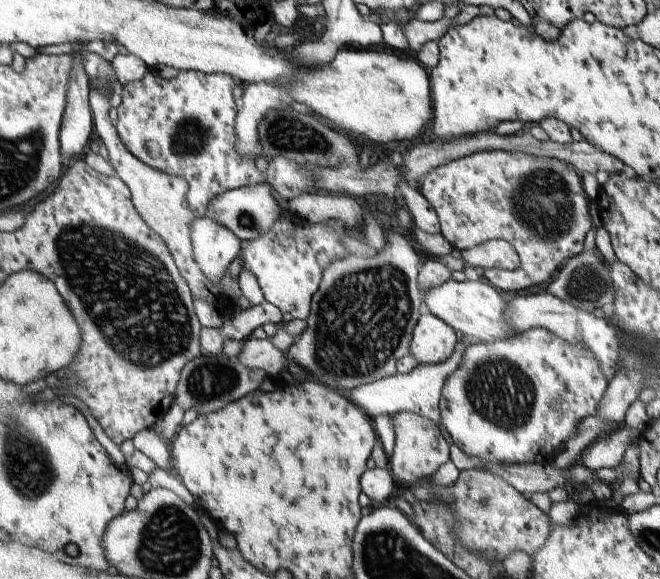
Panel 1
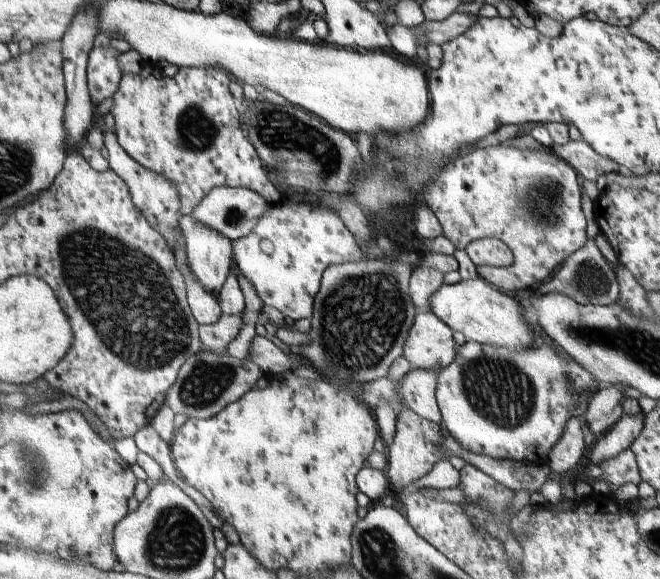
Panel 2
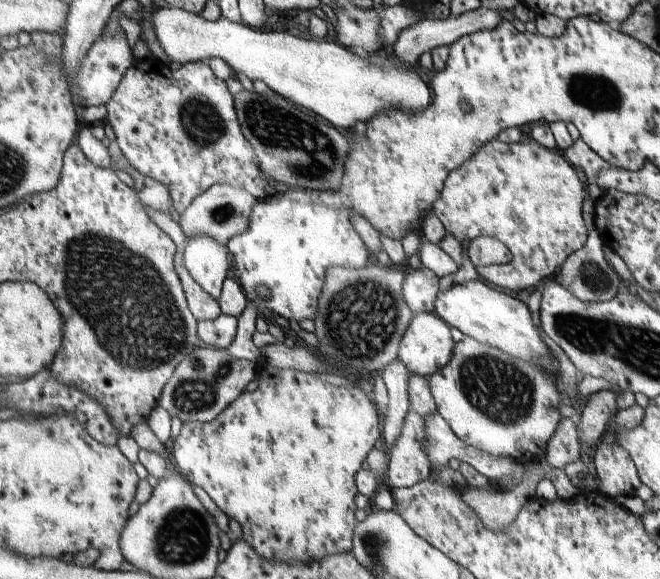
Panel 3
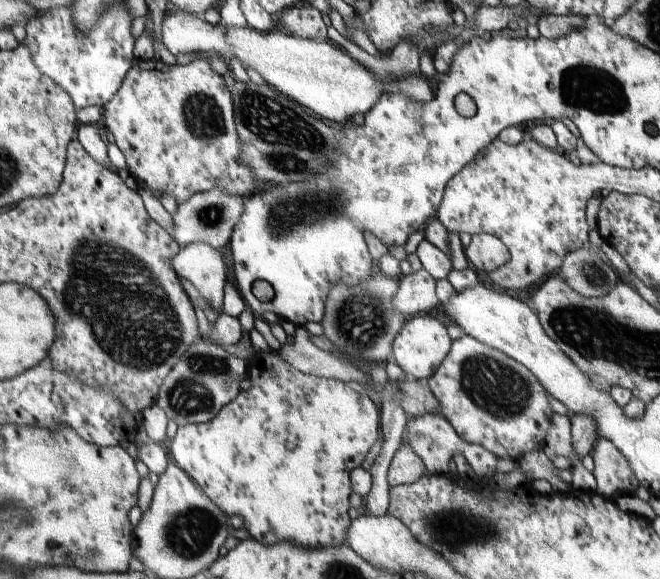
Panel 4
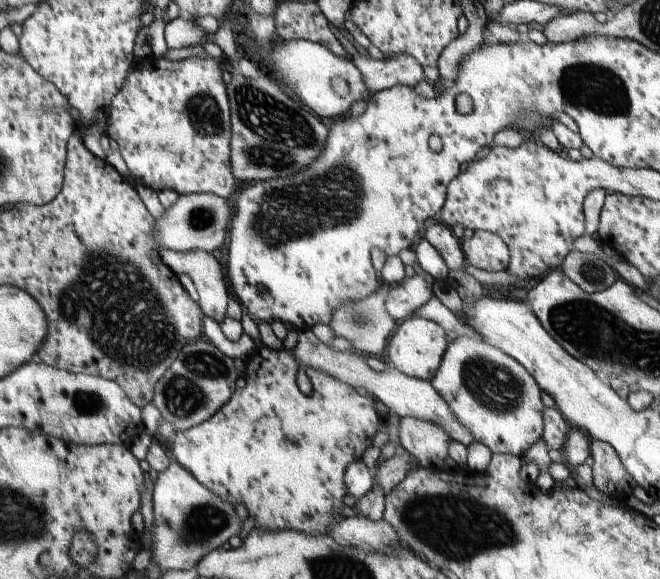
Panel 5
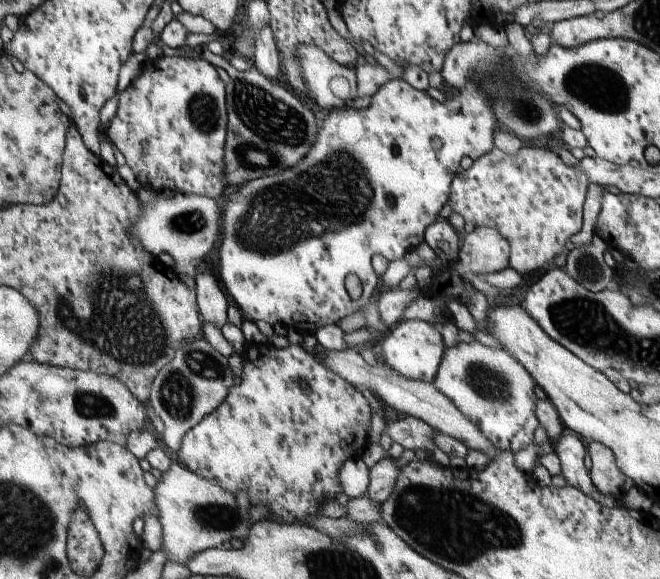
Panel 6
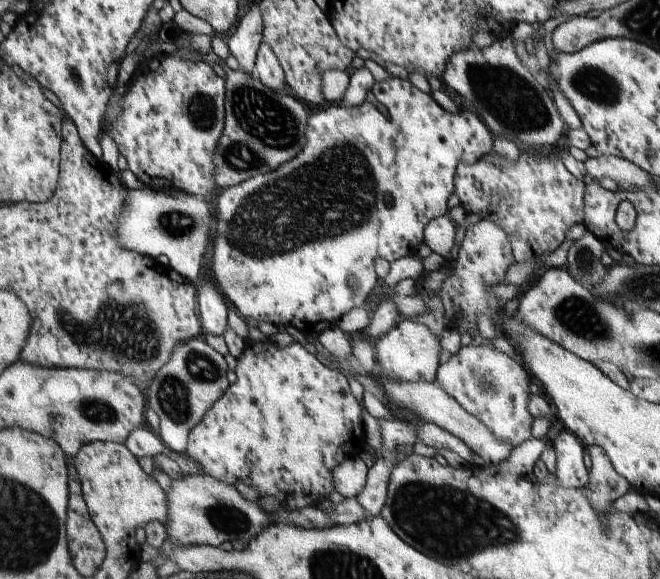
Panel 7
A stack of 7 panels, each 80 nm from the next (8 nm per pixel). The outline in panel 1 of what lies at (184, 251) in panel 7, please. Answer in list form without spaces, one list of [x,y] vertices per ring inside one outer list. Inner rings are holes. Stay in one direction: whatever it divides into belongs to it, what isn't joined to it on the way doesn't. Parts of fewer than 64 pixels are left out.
[[[268,182],[230,189],[213,198],[206,211],[206,217],[212,217],[226,225],[241,240],[251,241],[272,228],[275,220],[278,220],[282,214],[290,214],[278,204],[273,192]]]

